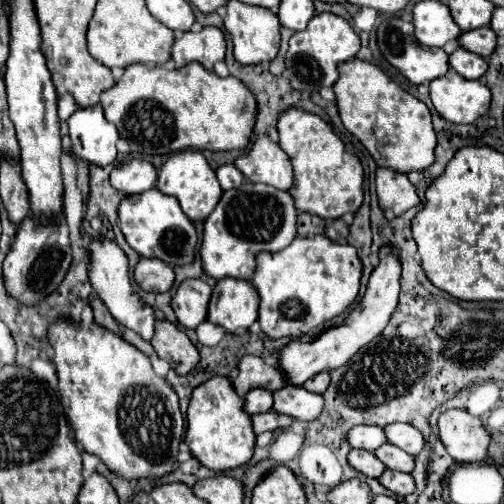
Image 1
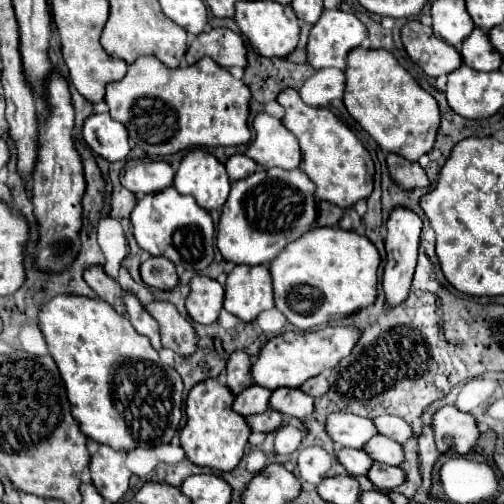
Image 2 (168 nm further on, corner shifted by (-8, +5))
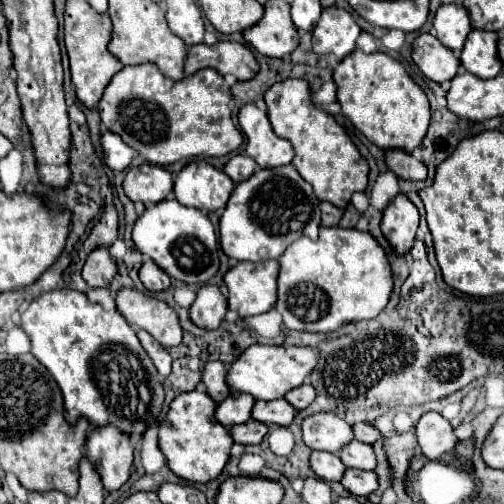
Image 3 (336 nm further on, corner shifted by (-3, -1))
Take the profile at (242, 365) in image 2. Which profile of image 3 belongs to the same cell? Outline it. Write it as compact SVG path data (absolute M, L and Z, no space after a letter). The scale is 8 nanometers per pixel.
M211 362L211 364L205 364L203 368L203 376L201 376L201 384L205 386L205 392L215 400L215 402L221 402L227 398L227 394L231 392L225 384L225 366L221 362Z

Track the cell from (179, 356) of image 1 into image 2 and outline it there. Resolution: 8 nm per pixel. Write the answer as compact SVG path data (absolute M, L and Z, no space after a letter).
M170 302L146 304L146 310L160 324L162 346L174 350L176 354L192 354L196 350L196 332L192 324L172 306Z

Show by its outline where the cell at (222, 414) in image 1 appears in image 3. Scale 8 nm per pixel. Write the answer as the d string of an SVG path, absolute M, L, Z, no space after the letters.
M191 390L171 402L165 420L159 424L159 450L163 452L171 472L187 482L215 480L229 460L233 438L229 430L215 420L215 406L217 404L205 392Z

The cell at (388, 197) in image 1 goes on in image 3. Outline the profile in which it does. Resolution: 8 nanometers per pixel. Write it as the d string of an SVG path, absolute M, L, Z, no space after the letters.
M387 150L385 160L389 170L397 178L405 180L425 180L427 178L427 166L417 160L413 154L407 154L405 150Z

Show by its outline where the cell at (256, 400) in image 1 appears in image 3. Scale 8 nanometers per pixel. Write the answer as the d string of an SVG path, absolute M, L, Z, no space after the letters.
M231 392L227 400L219 402L215 408L215 420L221 422L225 428L235 424L245 424L251 418L251 408L255 400L241 392Z

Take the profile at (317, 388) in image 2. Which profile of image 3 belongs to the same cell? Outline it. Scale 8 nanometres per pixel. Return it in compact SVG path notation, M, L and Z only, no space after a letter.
M301 384L299 388L289 390L289 392L285 394L285 398L287 398L287 402L289 402L293 408L303 410L303 408L307 408L307 406L313 402L313 398L315 398L315 388L313 388L311 384Z

